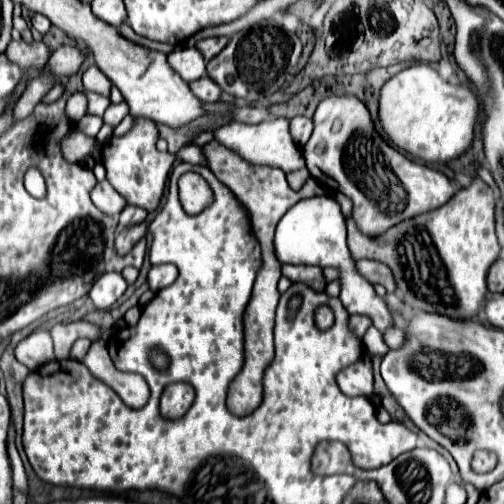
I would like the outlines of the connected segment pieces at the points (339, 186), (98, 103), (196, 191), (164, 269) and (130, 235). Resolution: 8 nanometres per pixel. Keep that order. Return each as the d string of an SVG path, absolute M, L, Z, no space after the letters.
M329 96L325 98L313 116L315 130L309 138L309 142L303 146L303 158L307 160L307 168L311 176L323 184L323 188L335 190L345 194L353 200L353 220L357 228L367 236L377 236L387 232L387 228L393 228L395 224L419 216L423 212L435 210L443 206L453 194L455 188L451 186L449 178L437 170L431 170L423 164L415 164L413 160L399 154L395 148L391 148L373 128L369 110L365 104L353 96Z
M85 90L85 96L87 96L87 114L91 114L91 116L101 116L107 110L107 106L111 104L105 96L99 96L99 94L87 92L87 90Z
M187 172L179 178L179 198L187 214L199 214L213 202L213 190L195 172Z
M163 264L163 266L153 266L149 270L149 288L153 292L159 292L161 288L169 286L177 278L177 268L173 264Z
M137 224L137 226L121 230L115 236L115 252L119 256L125 256L127 252L131 252L131 248L135 246L135 242L141 240L145 234L147 234L147 224Z

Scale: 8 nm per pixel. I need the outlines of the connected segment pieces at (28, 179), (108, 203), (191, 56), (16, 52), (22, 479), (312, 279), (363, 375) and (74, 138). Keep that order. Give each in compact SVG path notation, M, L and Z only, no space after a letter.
M31 166L27 172L25 172L25 190L33 196L33 198L43 198L45 196L45 180L41 176L41 172Z
M107 180L97 182L97 186L91 192L91 200L107 216L119 216L121 210L125 208L125 204L127 204L123 200L123 196Z
M181 48L181 50L175 50L175 52L167 54L167 62L187 82L199 80L205 74L205 66L207 66L207 62L203 60L203 56L201 56L201 52L197 48Z
M11 40L11 44L7 46L5 54L9 56L9 60L17 62L23 68L29 68L29 66L41 68L49 58L49 48L43 42L27 44L25 40L21 40L21 42Z
M13 424L10 426L7 438L7 451L11 462L12 475L13 475L13 487L26 496L29 496L29 488L27 488L27 475L24 469L22 459L15 446L16 432Z
M283 264L281 270L285 272L285 276L291 282L305 282L307 286L311 286L313 290L325 290L327 282L323 278L323 270L315 268L315 266L291 266L291 264Z
M369 356L341 370L336 376L340 390L348 396L370 397L374 391L372 361Z
M73 126L71 136L67 136L67 140L63 140L63 158L67 162L81 162L83 158L87 158L93 148L97 146L95 138L85 136L79 128Z

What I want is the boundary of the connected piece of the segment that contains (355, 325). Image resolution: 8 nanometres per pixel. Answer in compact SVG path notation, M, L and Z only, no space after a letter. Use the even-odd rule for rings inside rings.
M351 316L351 318L349 318L349 326L351 326L351 330L361 338L361 336L367 332L367 328L371 326L371 322L369 322L365 316Z

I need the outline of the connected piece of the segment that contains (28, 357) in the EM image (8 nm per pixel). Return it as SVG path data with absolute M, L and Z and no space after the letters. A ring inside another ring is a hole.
M35 330L15 346L15 358L29 370L37 370L43 364L55 360L51 334L47 330Z

